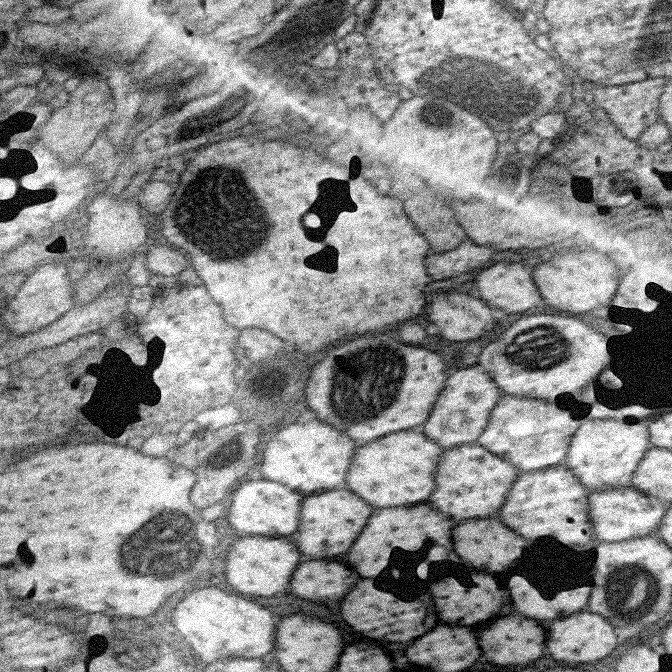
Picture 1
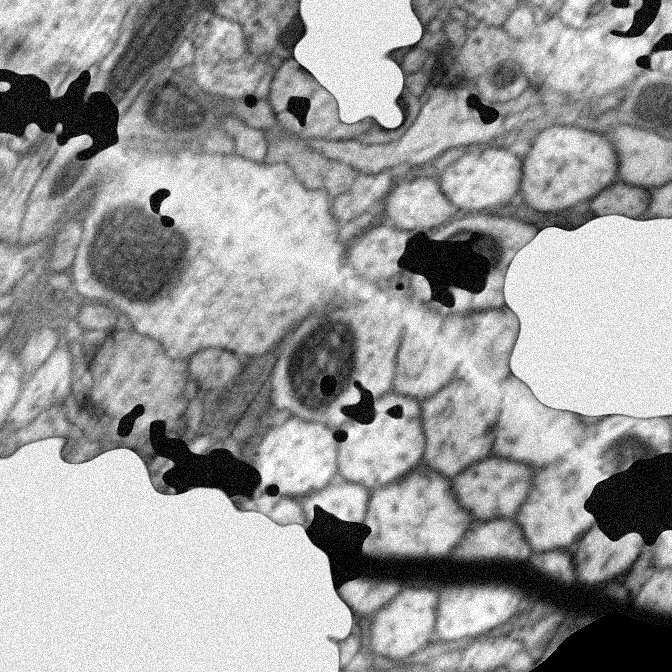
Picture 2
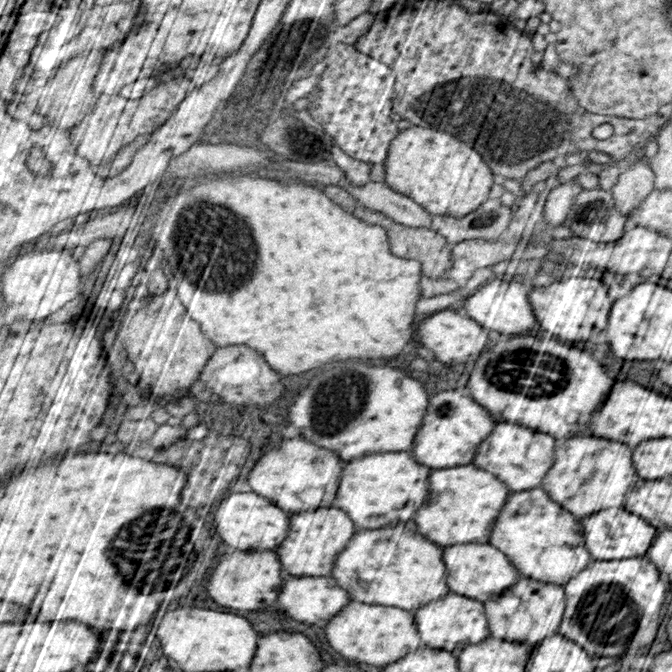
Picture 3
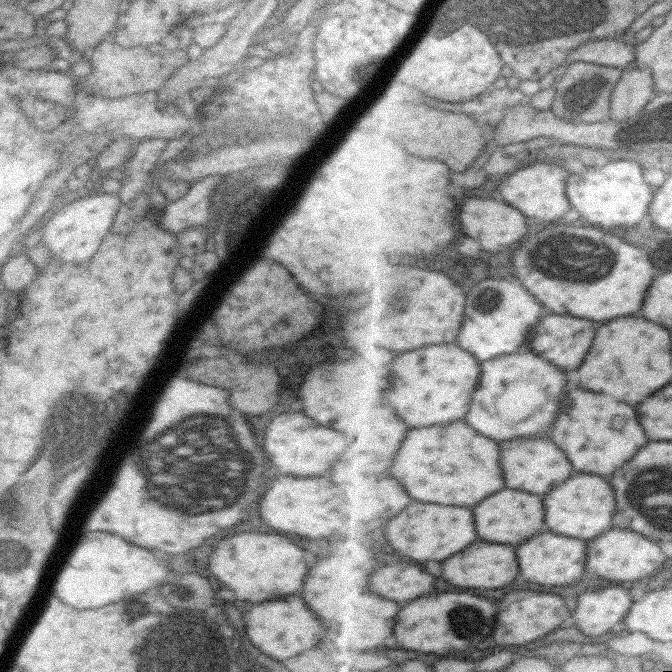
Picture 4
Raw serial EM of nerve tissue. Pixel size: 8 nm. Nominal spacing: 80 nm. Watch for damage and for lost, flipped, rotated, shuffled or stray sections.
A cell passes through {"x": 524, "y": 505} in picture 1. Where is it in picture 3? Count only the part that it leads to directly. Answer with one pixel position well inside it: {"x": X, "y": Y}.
{"x": 548, "y": 544}

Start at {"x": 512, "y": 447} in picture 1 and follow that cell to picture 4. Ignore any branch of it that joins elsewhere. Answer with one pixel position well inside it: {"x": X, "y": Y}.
{"x": 567, "y": 341}

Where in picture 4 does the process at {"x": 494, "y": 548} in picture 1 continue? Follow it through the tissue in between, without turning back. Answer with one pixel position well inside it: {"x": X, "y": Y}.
{"x": 538, "y": 466}

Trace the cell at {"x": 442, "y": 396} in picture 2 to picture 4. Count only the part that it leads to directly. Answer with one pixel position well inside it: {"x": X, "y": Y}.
{"x": 520, "y": 397}

